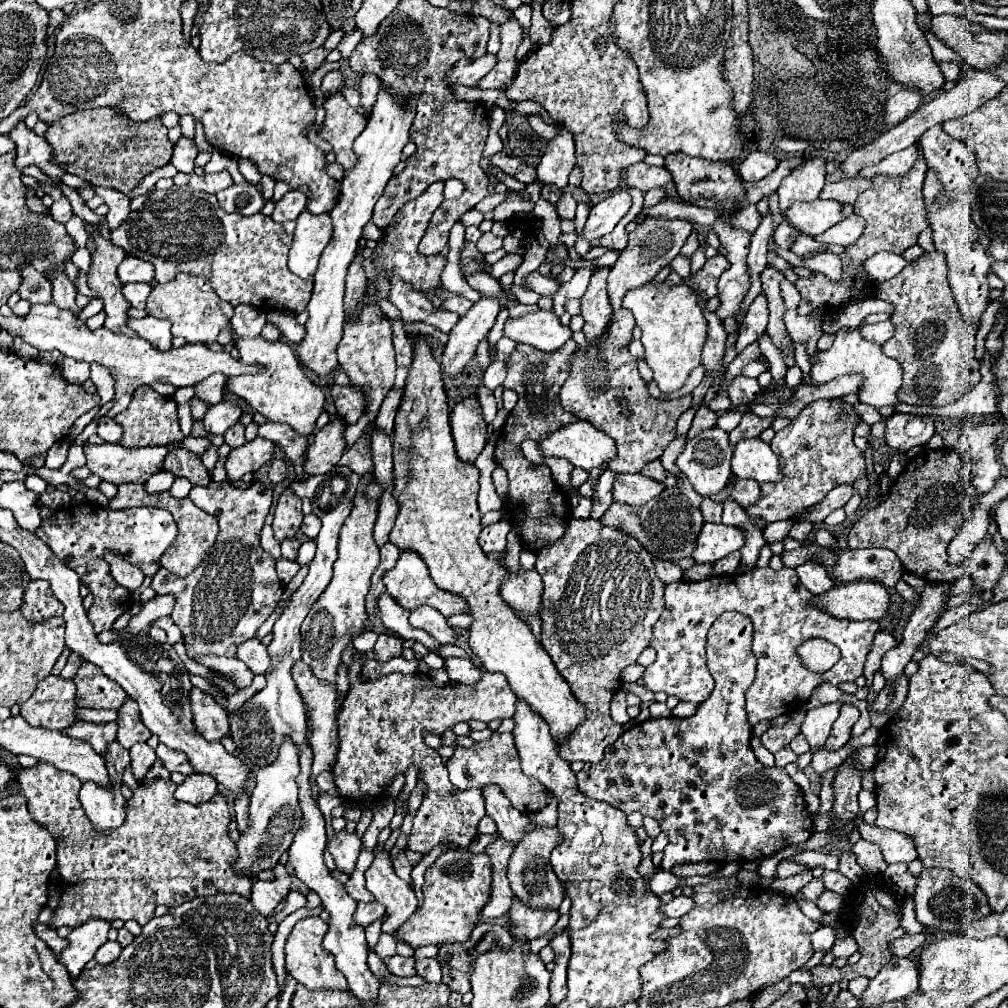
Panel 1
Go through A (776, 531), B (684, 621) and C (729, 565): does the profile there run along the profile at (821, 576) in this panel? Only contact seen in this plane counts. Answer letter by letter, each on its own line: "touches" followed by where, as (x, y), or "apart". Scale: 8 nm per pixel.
A: apart
B: touches (802, 583)
C: apart

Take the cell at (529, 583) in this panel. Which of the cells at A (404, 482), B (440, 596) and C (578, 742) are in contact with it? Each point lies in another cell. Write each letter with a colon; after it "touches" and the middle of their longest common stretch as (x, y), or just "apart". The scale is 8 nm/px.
A: touches (502, 596)
B: apart
C: touches (542, 588)

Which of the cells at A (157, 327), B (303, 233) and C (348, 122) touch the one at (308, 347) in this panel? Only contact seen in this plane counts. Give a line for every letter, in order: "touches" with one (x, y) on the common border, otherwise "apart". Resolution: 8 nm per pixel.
A: apart
B: touches (326, 244)
C: touches (353, 145)

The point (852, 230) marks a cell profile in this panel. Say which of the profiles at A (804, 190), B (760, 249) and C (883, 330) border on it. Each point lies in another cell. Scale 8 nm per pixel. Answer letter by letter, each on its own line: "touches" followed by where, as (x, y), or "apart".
A: apart
B: apart
C: apart

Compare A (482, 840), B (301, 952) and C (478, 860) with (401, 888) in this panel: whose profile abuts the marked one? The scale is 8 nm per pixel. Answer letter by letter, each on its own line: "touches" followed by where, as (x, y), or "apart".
A: apart
B: apart
C: touches (406, 920)

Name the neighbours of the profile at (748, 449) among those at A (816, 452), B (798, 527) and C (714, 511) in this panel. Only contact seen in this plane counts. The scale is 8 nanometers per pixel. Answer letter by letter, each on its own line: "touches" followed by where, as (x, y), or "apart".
A: touches (778, 466)
B: apart
C: apart

